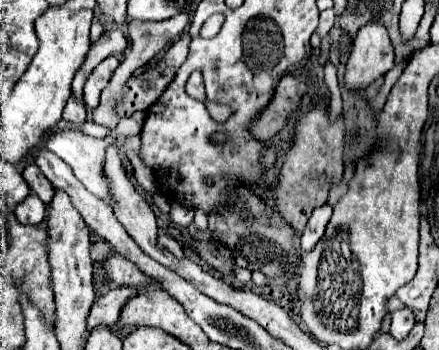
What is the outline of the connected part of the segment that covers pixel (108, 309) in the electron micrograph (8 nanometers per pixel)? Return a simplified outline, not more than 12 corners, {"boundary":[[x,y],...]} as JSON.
{"boundary":[[112,288],[92,304],[86,330],[114,326],[138,288]]}

